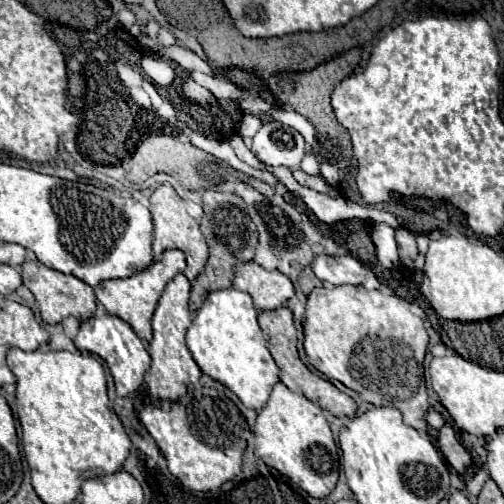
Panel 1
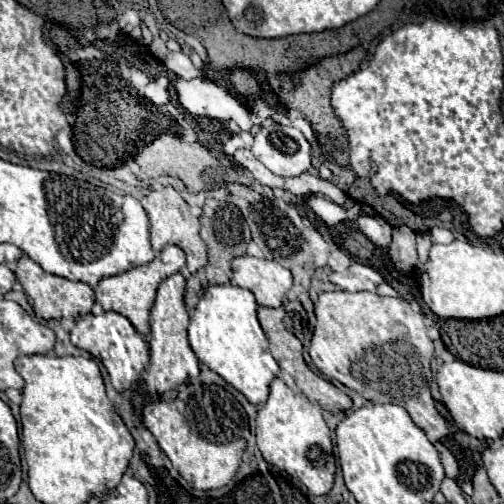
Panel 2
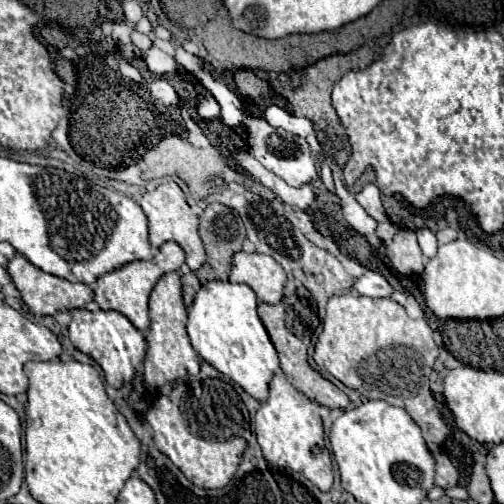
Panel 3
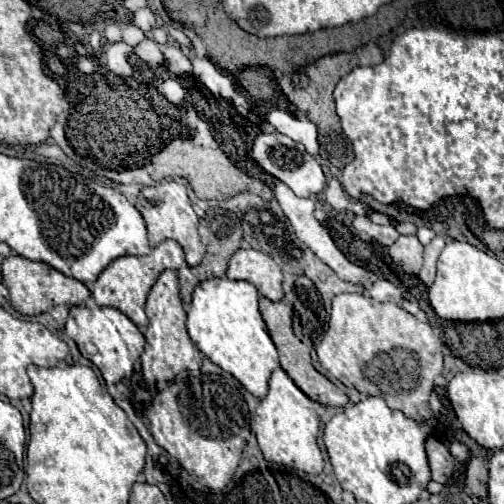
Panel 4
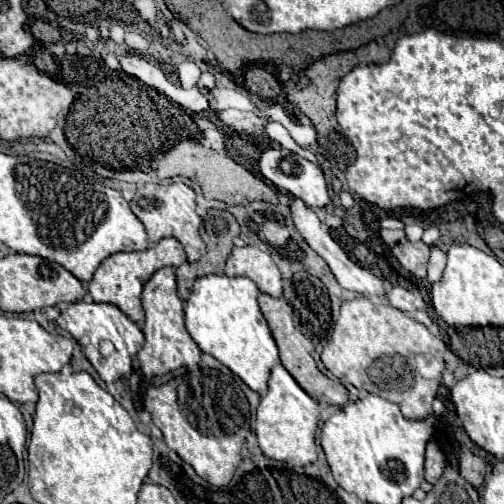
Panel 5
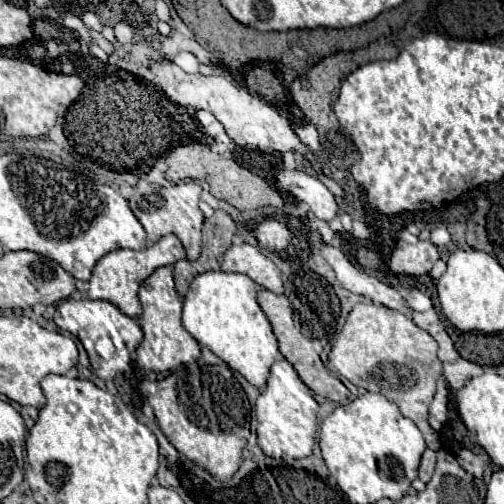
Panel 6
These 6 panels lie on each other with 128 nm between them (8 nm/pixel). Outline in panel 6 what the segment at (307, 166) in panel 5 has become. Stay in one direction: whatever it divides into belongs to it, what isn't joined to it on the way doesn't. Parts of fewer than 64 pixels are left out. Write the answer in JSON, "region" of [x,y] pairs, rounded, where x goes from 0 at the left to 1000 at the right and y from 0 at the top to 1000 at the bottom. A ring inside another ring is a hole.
{"region":[[[548,329],[544,349],[548,349],[548,365],[560,377],[607,401],[635,437],[651,440],[671,425],[671,405],[663,385],[627,349],[603,337],[567,337],[563,329]]]}

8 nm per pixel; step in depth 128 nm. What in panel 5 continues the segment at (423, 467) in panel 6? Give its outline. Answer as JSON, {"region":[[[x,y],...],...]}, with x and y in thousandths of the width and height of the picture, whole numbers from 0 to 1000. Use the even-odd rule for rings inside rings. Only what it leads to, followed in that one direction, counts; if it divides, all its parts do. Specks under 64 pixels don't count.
{"region":[[[853,877],[845,885],[845,952],[853,960],[865,960],[881,937],[881,925],[885,925],[881,901],[873,897],[873,889],[861,877]]]}

